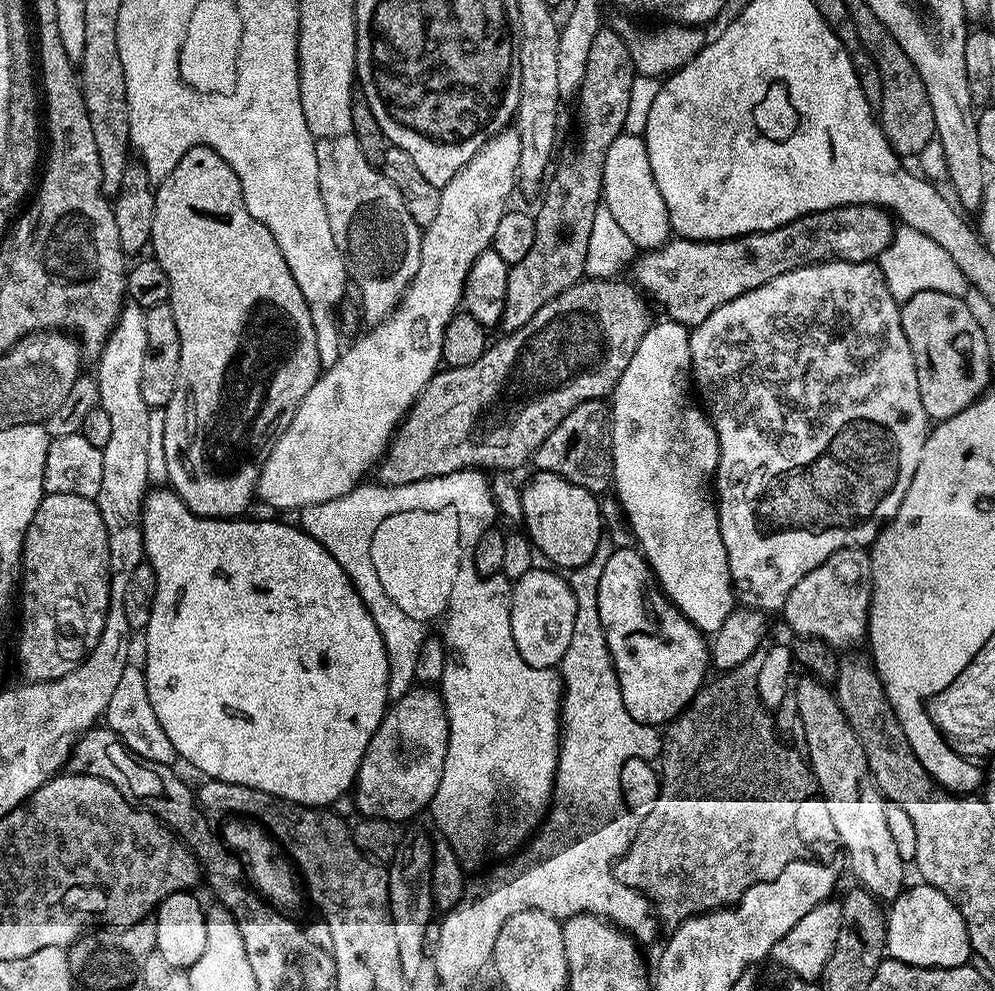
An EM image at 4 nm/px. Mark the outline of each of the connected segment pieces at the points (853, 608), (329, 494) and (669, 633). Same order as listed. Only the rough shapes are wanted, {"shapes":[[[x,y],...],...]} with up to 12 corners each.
{"shapes":[[[830,554],[782,609],[797,637],[865,639],[871,555]],[[519,134],[440,189],[398,307],[300,396],[260,467],[272,508],[342,498],[441,367]],[[617,547],[598,582],[630,718],[664,726],[704,687],[710,644]]]}

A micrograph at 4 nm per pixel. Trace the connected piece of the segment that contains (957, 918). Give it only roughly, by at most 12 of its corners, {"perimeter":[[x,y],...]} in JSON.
{"perimeter":[[923,882],[887,911],[887,955],[957,968],[974,953],[959,908]]}

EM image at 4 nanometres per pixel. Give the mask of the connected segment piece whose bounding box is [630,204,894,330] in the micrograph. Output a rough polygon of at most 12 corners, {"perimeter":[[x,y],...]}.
{"perimeter":[[872,204],[729,240],[669,239],[631,279],[691,330],[802,266],[891,246]]}

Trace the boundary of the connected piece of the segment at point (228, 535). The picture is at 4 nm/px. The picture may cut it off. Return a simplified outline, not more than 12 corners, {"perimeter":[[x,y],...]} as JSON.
{"perimeter":[[149,491],[143,669],[201,777],[327,809],[388,648],[295,523]]}

